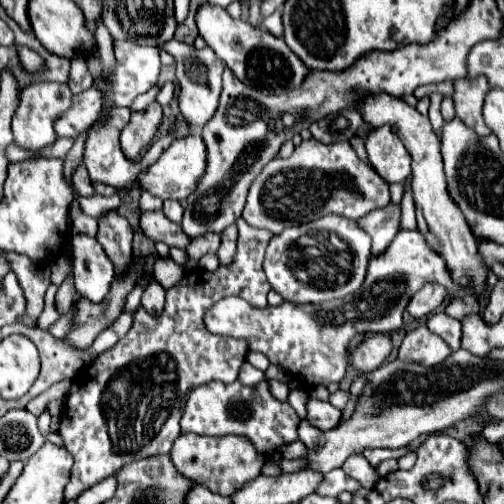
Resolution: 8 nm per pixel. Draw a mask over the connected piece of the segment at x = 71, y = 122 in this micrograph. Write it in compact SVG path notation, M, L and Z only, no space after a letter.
M96 88L72 96L72 108L64 116L56 118L56 136L58 138L78 138L90 124L94 124L104 106L102 94Z

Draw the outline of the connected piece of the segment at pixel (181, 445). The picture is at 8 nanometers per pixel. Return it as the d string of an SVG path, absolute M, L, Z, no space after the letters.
M182 432L176 438L170 450L170 458L182 476L196 484L206 484L210 492L216 494L236 492L236 488L240 488L244 482L254 480L260 474L262 464L266 462L266 456L256 452L246 436L200 436L188 432Z

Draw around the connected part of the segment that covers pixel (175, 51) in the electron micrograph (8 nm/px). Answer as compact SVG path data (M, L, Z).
M172 39L168 44L163 45L163 49L174 56L176 60L176 82L178 80L194 80L194 82L178 82L178 104L182 116L190 122L192 128L202 128L216 112L218 108L218 98L222 92L222 72L224 72L224 62L212 52L210 46L198 50L186 42L178 42Z

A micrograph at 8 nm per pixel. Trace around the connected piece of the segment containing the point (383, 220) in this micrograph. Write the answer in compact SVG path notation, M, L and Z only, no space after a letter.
M388 204L386 208L378 208L376 212L364 216L358 224L372 238L372 256L378 256L388 248L392 238L398 234L400 206Z

